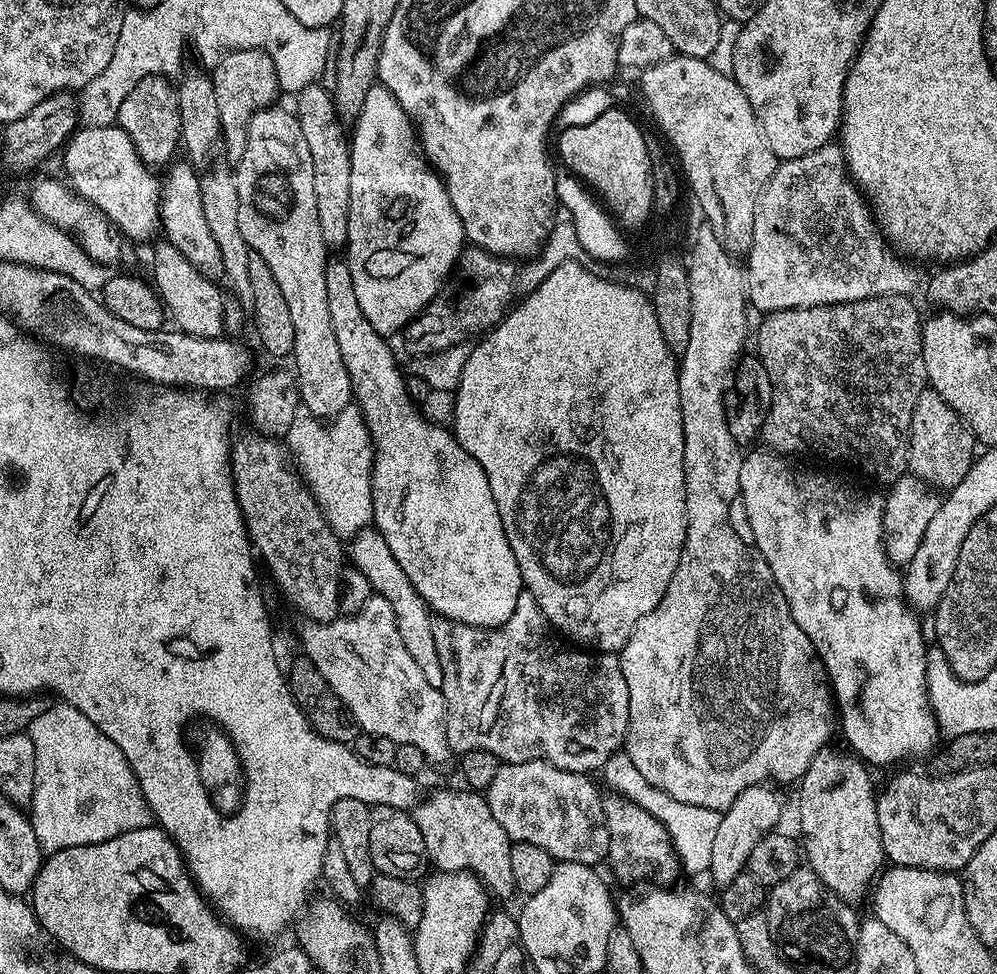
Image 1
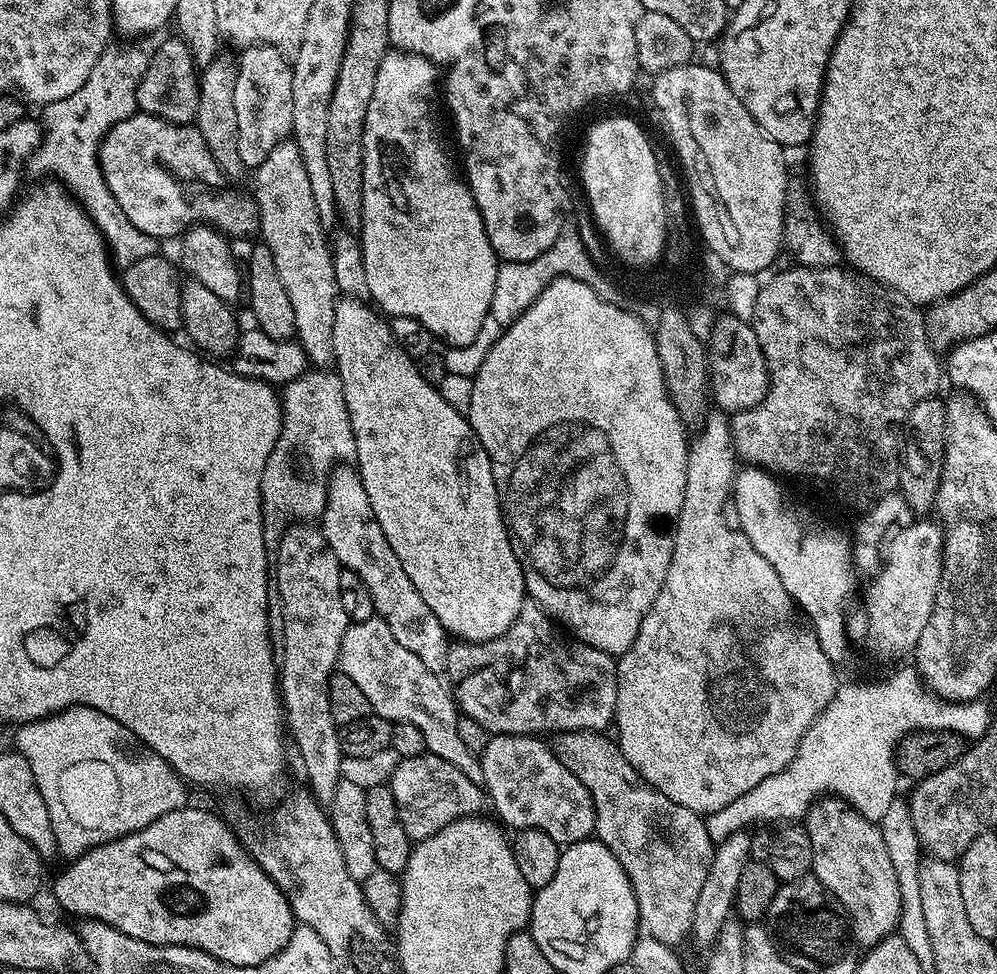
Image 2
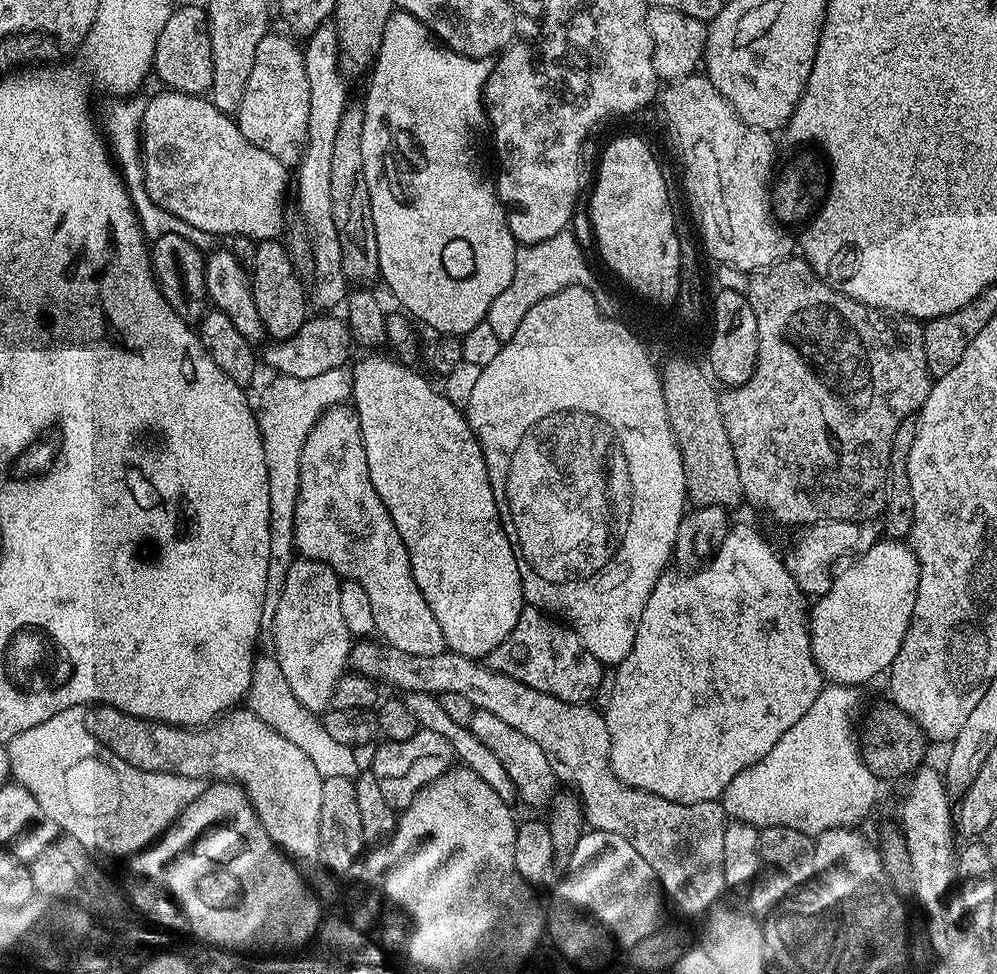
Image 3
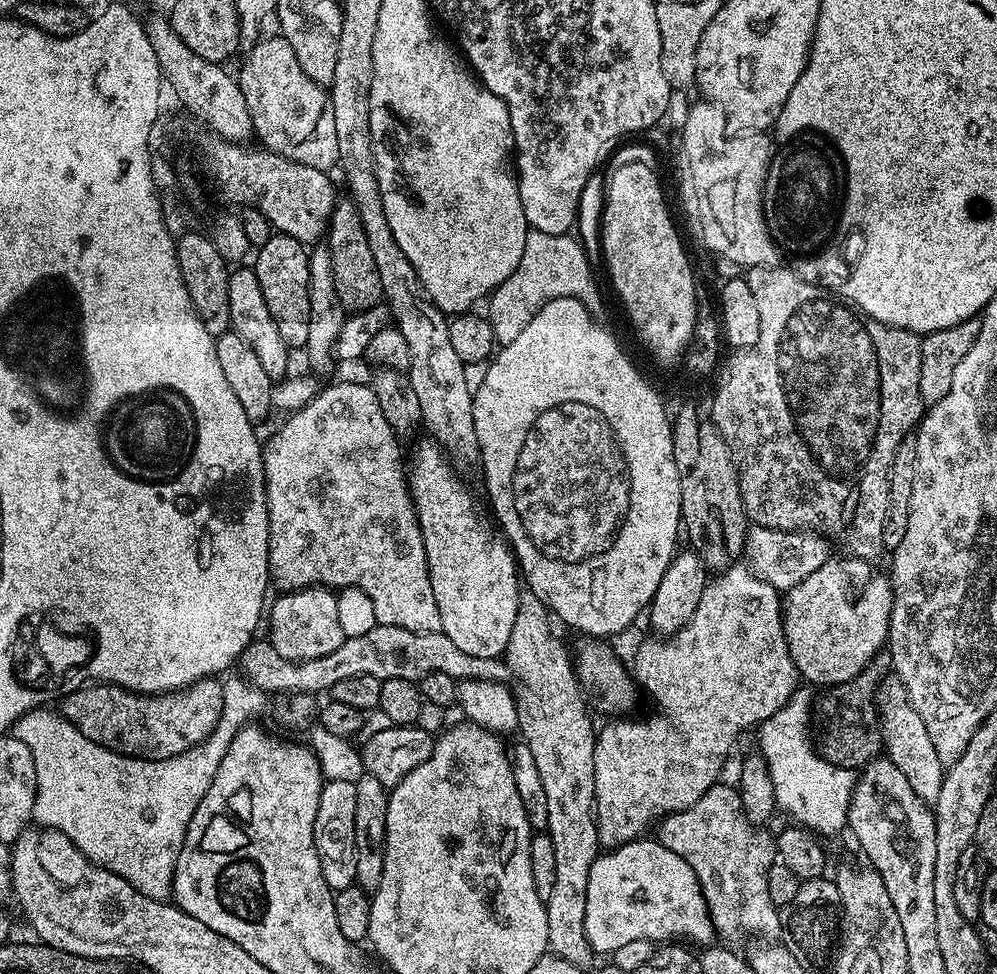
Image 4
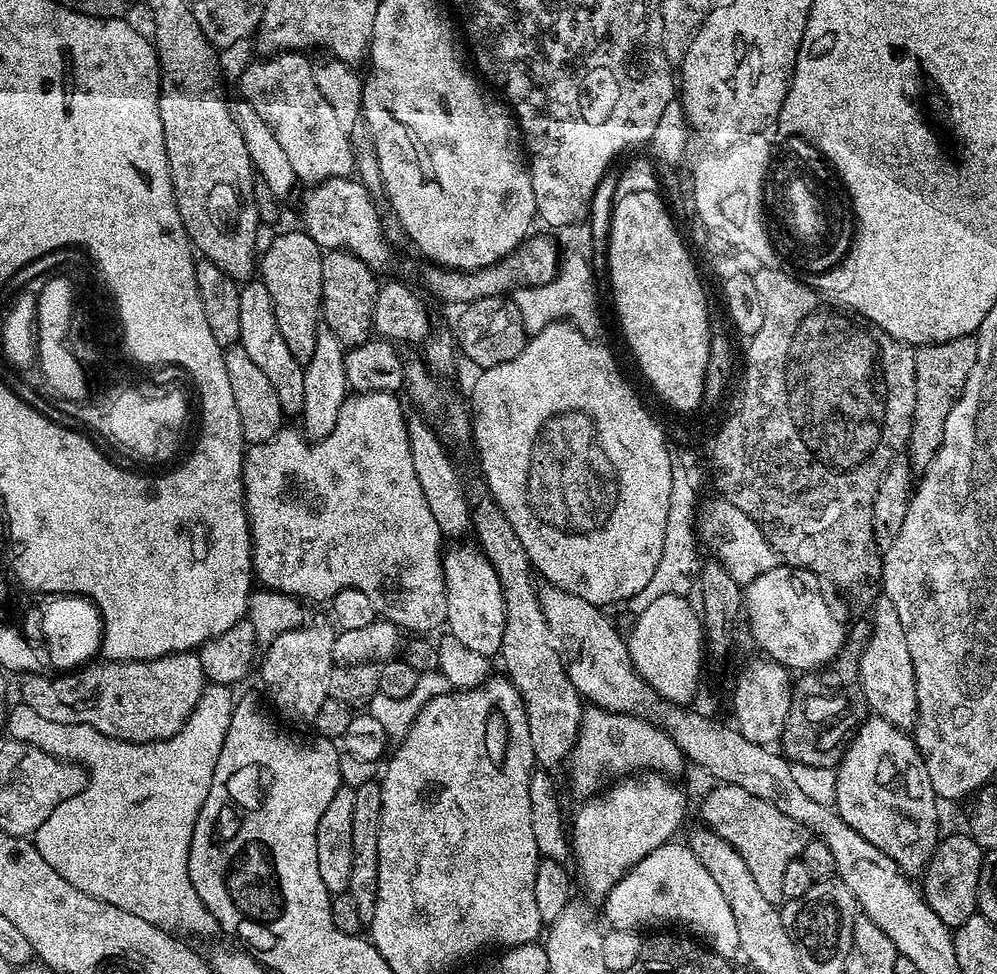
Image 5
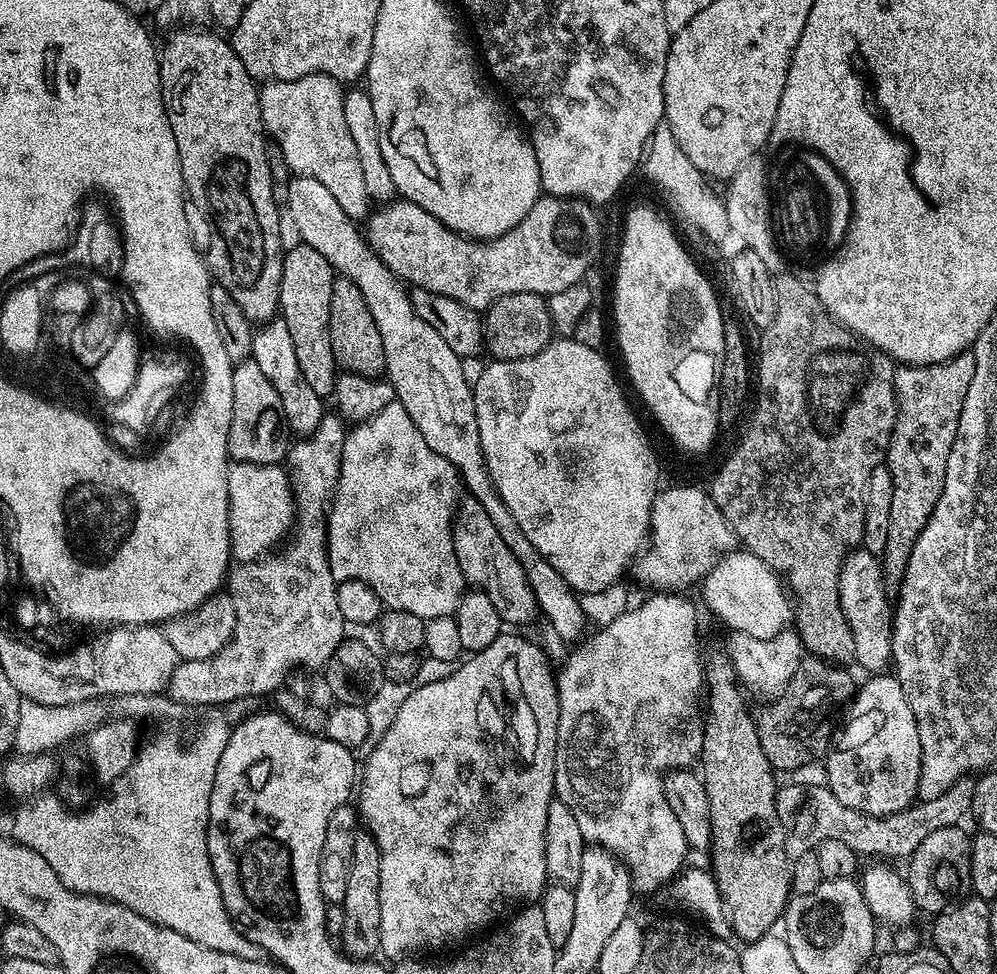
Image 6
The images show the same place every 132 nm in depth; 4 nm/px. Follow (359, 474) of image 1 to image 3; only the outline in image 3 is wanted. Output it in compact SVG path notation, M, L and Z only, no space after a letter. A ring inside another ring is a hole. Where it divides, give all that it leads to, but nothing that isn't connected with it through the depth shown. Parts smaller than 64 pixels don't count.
M344 368L325 370L314 378L290 378L279 374L271 377L273 380L264 388L258 404L258 419L262 446L266 450L266 474L270 482L270 508L292 508L298 506L300 494L300 467L302 466L302 452L306 446L306 438L314 430L314 426L324 417L325 412L335 404L345 403L352 394L352 378Z

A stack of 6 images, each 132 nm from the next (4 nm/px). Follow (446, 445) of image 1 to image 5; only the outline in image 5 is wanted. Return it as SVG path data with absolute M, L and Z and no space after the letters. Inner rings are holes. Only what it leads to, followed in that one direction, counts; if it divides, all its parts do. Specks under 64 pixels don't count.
M456 542L444 553L444 581L446 582L446 628L458 642L464 643L469 650L492 658L499 653L502 646L502 630L506 626L506 606L502 602L502 582L494 574L494 566L484 557L479 547L472 548L468 542Z

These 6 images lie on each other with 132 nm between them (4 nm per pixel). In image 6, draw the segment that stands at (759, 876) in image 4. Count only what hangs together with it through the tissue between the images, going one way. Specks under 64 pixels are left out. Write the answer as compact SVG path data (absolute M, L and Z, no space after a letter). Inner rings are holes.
M965 778L957 784L950 786L938 798L920 800L913 803L906 812L895 812L889 816L871 816L865 812L854 810L850 806L842 806L838 798L833 794L832 789L827 786L802 786L795 782L788 782L788 785L781 787L776 793L776 809L780 825L784 828L784 834L788 837L788 850L793 857L800 856L804 851L816 849L819 844L826 842L830 838L838 838L838 842L846 842L850 850L854 850L857 857L872 856L876 858L888 858L884 856L901 856L907 858L914 850L918 850L919 844L930 834L935 834L937 830L955 828L961 823L963 816L967 817L972 810L974 802L975 779Z

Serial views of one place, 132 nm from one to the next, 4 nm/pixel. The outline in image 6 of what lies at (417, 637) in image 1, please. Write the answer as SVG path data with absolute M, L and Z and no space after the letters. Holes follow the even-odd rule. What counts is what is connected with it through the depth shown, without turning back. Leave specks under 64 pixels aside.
M399 400L382 406L382 410L378 414L374 414L374 418L355 425L344 438L340 477L336 483L336 490L328 510L330 574L338 582L341 580L366 582L366 586L370 586L370 590L374 590L374 594L378 594L378 598L384 603L385 609L414 614L425 622L434 618L453 615L466 591L466 581L458 566L458 558L454 554L454 538L452 537L452 525L458 515L458 505L461 500L462 485L458 470L453 464L448 464L446 458L442 458L442 454L434 454L434 450L430 450L430 446L426 446L426 438L422 438L422 434L418 434L418 426L414 426L410 414L406 414L406 406L402 406ZM236 462L229 467L228 521L233 561L249 564L269 555L293 531L295 515L292 481L280 464Z

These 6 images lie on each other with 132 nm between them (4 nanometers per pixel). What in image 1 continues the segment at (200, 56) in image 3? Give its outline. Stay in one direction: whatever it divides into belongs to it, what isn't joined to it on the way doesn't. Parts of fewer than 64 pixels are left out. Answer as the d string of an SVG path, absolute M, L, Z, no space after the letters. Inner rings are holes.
M164 76L142 78L142 82L138 82L138 86L126 94L126 102L122 102L116 115L116 124L126 130L126 134L130 134L138 154L149 166L167 165L173 159L171 156L175 154L176 148L178 150L181 147L177 89L166 81Z

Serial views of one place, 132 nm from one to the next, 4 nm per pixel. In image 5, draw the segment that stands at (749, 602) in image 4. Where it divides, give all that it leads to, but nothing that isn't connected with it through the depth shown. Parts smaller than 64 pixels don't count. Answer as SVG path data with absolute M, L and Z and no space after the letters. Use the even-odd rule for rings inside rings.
M633 774L615 781L613 788L605 787L599 794L585 799L584 804L570 820L570 852L576 856L576 868L580 871L580 884L584 892L596 903L603 905L608 891L625 876L646 854L669 843L672 836L680 828L684 820L684 811L688 808L688 800L684 792L676 784L671 784L664 774Z

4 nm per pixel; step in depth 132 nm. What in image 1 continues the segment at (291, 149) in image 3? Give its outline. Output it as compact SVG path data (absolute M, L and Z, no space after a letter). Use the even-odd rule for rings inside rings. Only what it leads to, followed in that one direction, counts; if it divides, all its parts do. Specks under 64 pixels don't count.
M257 48L228 52L211 69L210 77L217 98L218 118L221 119L222 148L228 151L227 159L235 162L242 158L242 150L246 150L246 130L250 118L255 112L269 107L280 92L274 62L268 53Z

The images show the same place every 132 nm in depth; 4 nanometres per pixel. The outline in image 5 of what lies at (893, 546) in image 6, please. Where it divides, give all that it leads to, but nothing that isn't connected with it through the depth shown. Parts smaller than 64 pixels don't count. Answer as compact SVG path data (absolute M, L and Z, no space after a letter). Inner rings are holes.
M976 336L954 338L950 342L921 344L915 349L914 358L914 414L912 415L912 433L908 439L906 455L912 461L913 469L923 470L930 466L938 446L942 446L942 434L946 418L954 402L962 394L970 370L978 358Z

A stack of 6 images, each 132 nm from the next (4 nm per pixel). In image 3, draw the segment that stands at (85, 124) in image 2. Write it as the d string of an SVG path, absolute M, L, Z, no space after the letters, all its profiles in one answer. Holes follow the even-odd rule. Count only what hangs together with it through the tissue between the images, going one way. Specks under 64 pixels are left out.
M133 94L127 98L113 99L111 101L113 104L104 112L104 124L102 120L102 132L110 145L111 155L124 167L122 175L126 181L134 210L137 216L140 217L140 229L144 231L145 237L149 241L162 238L162 234L178 234L182 238L186 238L186 242L194 242L194 246L199 252L211 253L217 247L217 237L206 234L206 230L198 230L194 226L182 222L182 218L172 216L162 206L158 206L153 202L146 190L144 157L140 154L140 123L144 120L144 111L148 105L148 100L142 97L143 95Z

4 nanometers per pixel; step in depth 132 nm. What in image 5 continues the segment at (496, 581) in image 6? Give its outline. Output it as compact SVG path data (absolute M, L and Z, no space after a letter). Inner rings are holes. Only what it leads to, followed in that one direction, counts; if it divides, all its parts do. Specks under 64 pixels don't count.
M423 415L407 417L408 422L408 437L412 443L412 456L416 459L416 469L420 475L420 481L422 482L422 490L426 494L426 506L430 506L430 514L434 514L434 522L438 522L440 527L441 537L448 538L448 536L456 536L452 538L464 538L469 535L472 528L472 512L468 509L468 499L464 496L464 484L460 476L456 473L456 468L452 465L452 460L448 457L448 452L444 449L445 441L439 440L436 437L436 432L423 420Z

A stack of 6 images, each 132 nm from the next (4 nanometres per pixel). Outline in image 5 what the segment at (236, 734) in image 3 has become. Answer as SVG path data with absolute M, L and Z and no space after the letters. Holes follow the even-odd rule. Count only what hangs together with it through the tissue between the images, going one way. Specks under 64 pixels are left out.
M195 651L171 652L157 660L104 660L67 674L28 674L23 679L19 699L41 718L82 724L135 744L178 734L206 687L202 662Z

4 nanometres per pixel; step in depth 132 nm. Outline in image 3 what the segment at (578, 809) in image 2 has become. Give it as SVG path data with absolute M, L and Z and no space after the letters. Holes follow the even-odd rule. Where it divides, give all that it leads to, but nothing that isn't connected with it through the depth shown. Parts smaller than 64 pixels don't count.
M478 710L472 716L470 725L473 734L479 742L488 747L490 751L498 757L499 762L505 767L506 774L510 776L510 782L515 788L515 795L524 804L529 804L532 808L540 808L551 805L554 793L558 788L558 781L551 772L550 762L546 760L546 755L542 752L537 742L522 734L521 730L514 729L506 722L498 718L497 714Z

